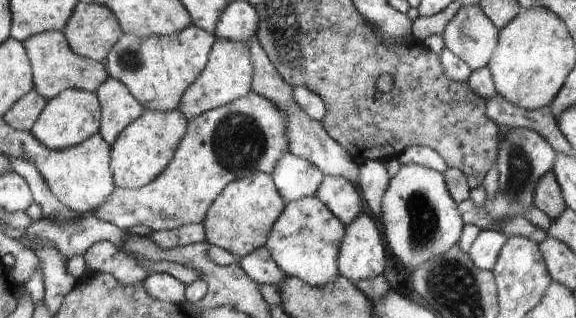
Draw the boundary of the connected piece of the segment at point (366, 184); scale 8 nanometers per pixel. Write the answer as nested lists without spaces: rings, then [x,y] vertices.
[[[371,160],[360,167],[359,187],[369,210],[381,218],[383,215],[383,199],[390,187],[391,178],[383,162]]]

